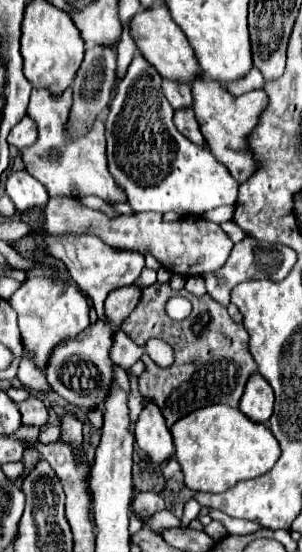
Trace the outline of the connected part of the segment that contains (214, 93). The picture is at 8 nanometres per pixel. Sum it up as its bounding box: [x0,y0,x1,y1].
[191,76,267,182]

